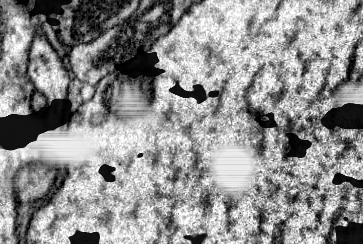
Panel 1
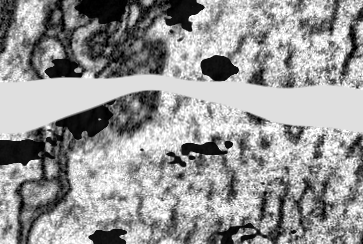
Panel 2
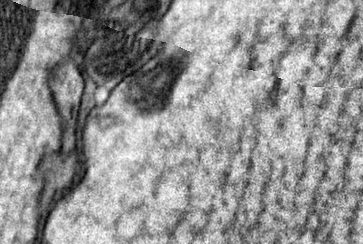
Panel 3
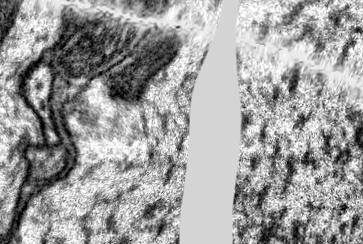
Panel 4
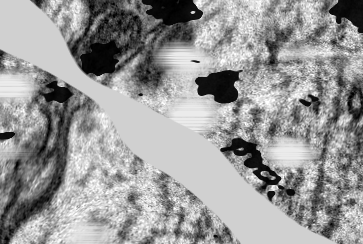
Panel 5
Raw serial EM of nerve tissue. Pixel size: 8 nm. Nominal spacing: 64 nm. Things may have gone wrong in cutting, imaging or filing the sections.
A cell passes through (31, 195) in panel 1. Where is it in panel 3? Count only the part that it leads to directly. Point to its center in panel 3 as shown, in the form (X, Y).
(58, 171)

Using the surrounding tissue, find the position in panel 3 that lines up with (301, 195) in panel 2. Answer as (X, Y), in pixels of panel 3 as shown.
(316, 185)

